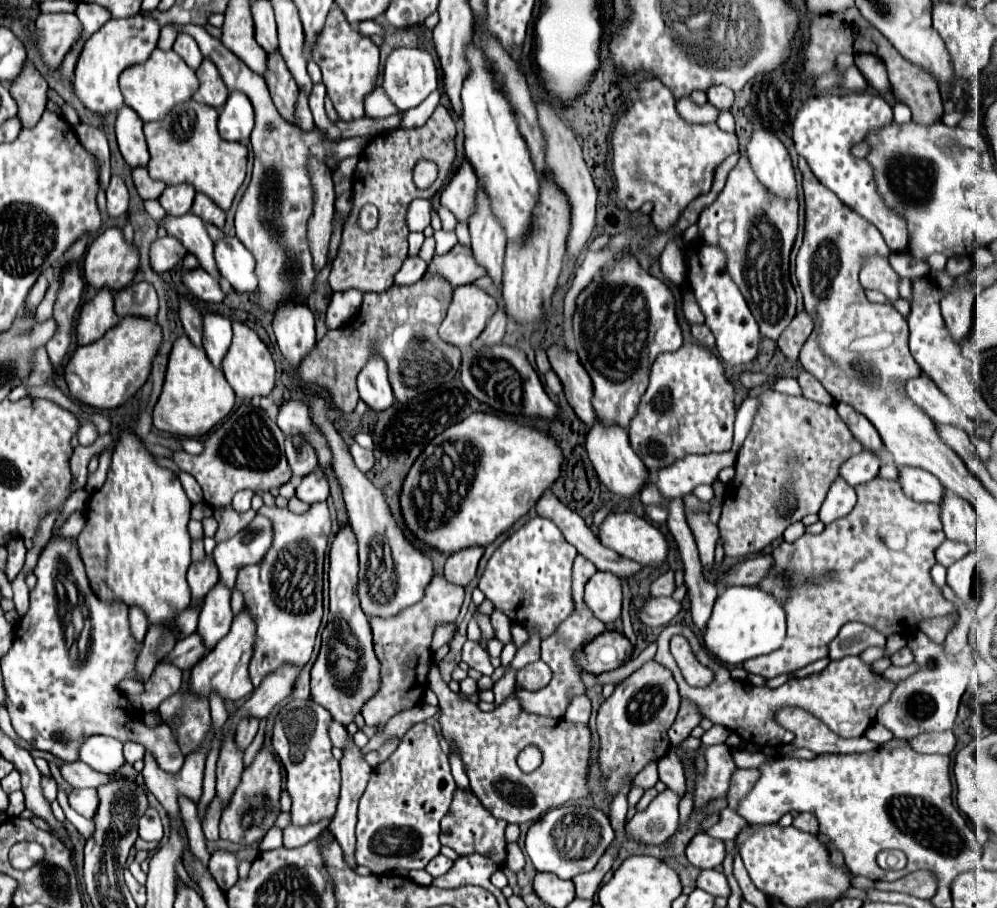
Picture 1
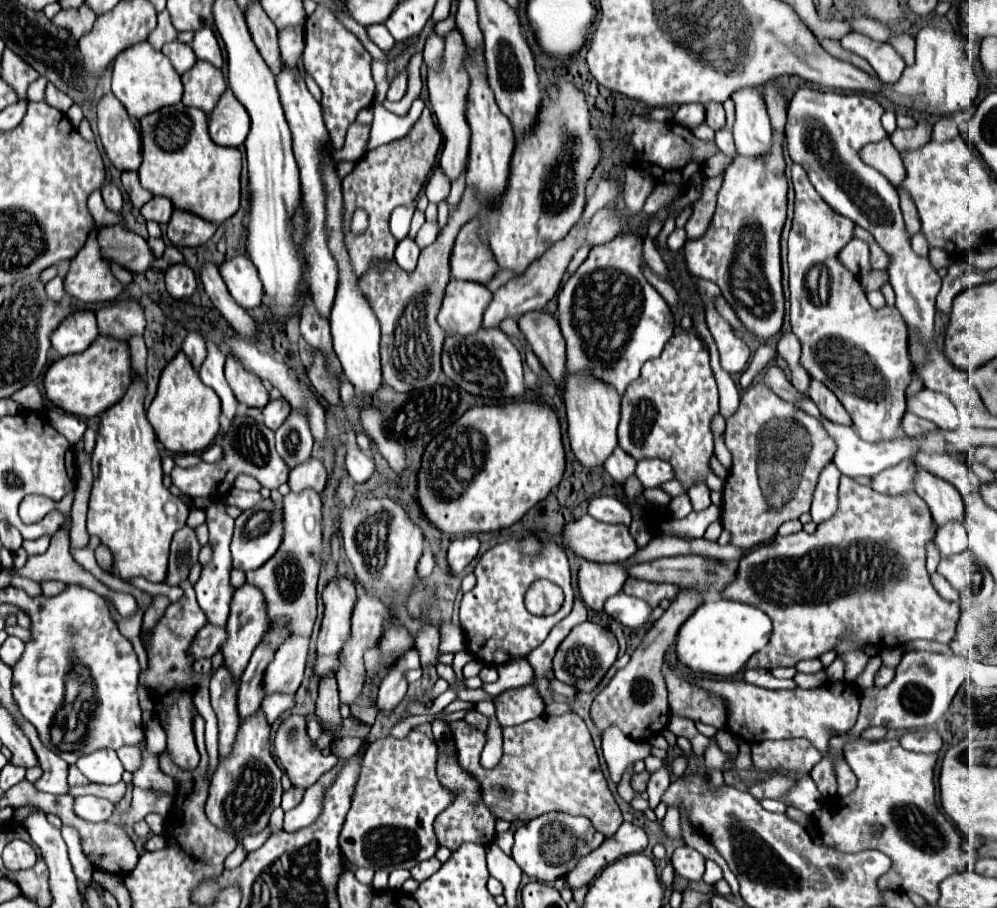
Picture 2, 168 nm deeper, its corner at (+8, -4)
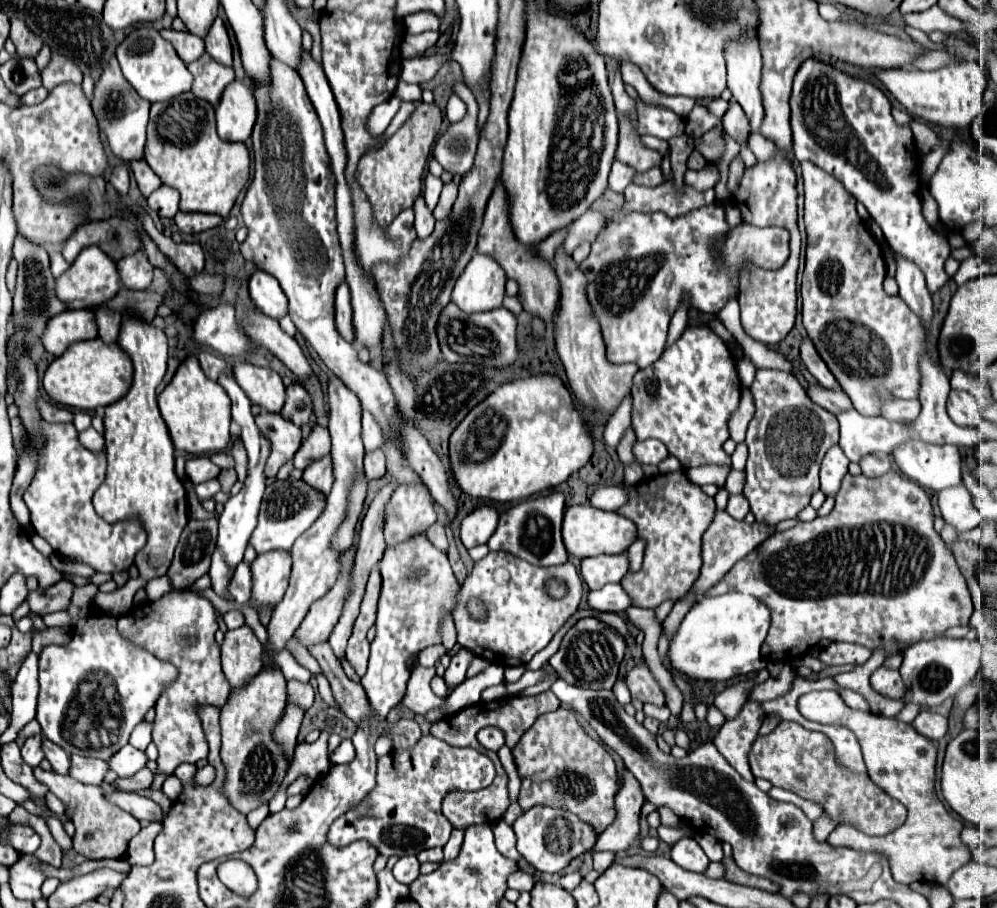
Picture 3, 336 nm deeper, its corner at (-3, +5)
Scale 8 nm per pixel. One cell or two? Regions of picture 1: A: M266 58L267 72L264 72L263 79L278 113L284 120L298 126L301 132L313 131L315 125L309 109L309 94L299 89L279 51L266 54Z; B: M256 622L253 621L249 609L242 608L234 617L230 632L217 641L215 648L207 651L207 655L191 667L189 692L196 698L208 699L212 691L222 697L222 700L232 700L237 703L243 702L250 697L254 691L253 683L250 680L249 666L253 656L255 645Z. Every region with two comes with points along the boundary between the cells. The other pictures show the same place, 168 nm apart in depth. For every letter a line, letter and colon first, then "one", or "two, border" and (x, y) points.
A: two, border (300, 89), (297, 92), (294, 103), (295, 124)
B: one

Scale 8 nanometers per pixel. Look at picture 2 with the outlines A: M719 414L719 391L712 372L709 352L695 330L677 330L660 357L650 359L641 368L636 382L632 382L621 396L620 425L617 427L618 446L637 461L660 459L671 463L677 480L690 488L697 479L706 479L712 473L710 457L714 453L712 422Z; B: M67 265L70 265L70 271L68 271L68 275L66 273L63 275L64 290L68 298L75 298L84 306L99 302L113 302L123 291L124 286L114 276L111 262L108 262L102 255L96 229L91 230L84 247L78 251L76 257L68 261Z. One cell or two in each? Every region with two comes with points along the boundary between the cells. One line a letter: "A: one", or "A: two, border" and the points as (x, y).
A: one
B: one

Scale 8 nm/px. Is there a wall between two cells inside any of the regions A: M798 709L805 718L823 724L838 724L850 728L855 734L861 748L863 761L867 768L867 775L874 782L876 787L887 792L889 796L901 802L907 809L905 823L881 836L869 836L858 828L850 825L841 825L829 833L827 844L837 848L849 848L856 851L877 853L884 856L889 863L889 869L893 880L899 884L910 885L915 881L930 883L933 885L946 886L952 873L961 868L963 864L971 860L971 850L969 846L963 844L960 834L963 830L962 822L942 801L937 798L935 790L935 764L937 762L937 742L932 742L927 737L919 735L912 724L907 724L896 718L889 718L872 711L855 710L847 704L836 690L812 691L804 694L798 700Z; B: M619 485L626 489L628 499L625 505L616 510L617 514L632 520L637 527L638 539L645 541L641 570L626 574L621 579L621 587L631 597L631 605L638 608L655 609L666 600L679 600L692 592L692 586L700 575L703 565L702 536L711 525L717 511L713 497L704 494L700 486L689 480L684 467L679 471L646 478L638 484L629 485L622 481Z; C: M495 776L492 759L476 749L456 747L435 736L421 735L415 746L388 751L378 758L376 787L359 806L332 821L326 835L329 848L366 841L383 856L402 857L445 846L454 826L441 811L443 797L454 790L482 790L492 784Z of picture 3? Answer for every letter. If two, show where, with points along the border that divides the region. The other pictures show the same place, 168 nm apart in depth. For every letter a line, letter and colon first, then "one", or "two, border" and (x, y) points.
A: one
B: one
C: one

